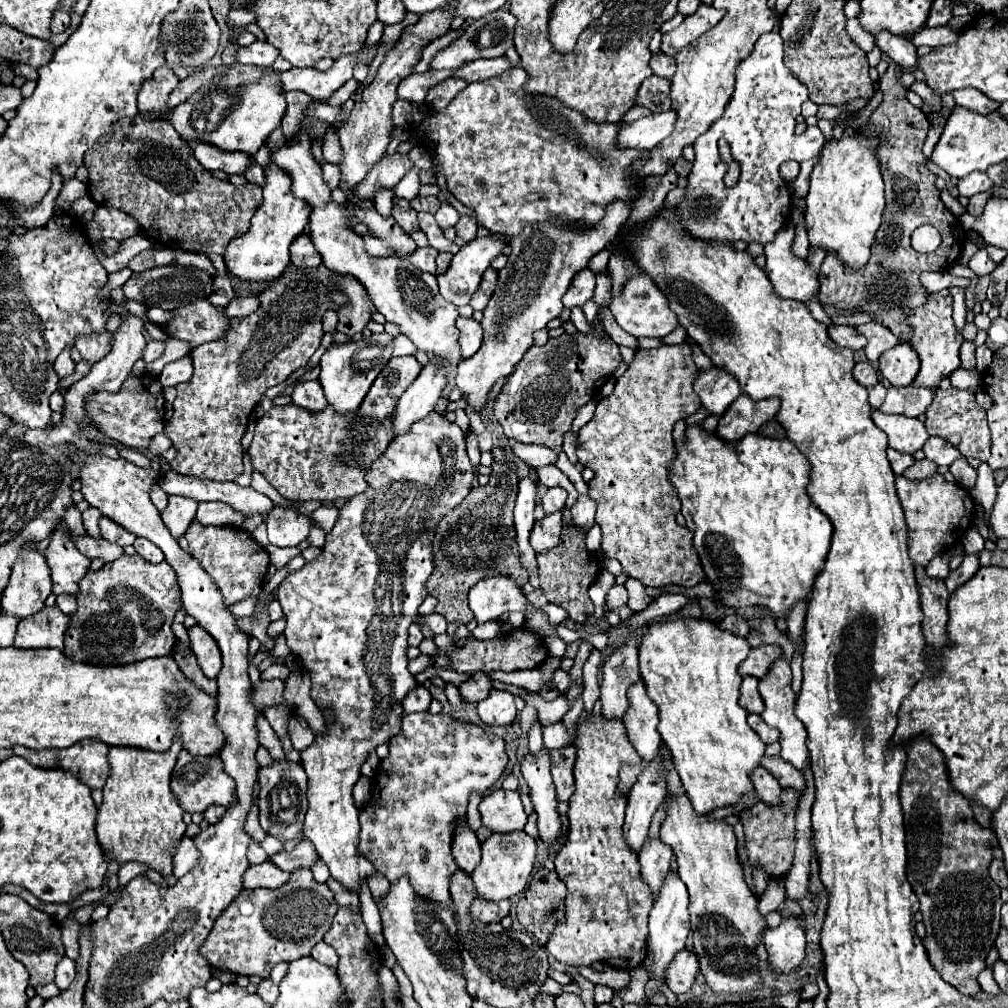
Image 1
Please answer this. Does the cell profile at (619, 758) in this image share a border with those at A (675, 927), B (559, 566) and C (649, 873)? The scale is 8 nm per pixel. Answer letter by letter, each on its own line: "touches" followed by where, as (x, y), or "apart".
A: touches (648, 925)
B: apart
C: touches (642, 878)

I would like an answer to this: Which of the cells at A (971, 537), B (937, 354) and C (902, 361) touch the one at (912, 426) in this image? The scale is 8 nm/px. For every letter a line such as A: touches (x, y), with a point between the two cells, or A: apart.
A: apart
B: apart
C: apart

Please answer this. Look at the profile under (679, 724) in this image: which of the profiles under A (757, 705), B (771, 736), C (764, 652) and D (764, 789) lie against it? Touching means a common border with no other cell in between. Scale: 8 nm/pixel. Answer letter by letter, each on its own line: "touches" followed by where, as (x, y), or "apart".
A: touches (738, 697)
B: touches (754, 731)
C: touches (741, 662)
D: touches (753, 784)

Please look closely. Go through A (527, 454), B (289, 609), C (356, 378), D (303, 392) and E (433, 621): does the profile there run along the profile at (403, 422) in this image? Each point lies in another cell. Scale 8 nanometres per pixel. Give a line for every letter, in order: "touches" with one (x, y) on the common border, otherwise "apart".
A: apart
B: touches (412, 423)
C: apart
D: apart
E: apart

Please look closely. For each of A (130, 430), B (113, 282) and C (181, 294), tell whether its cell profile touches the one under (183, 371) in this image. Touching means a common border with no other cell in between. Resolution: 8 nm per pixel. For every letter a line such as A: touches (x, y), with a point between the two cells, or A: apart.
A: touches (160, 383)
B: apart
C: apart

